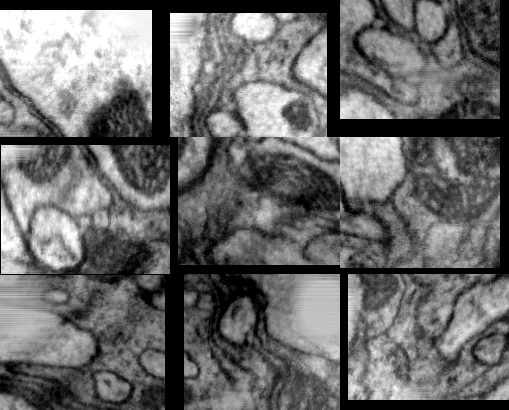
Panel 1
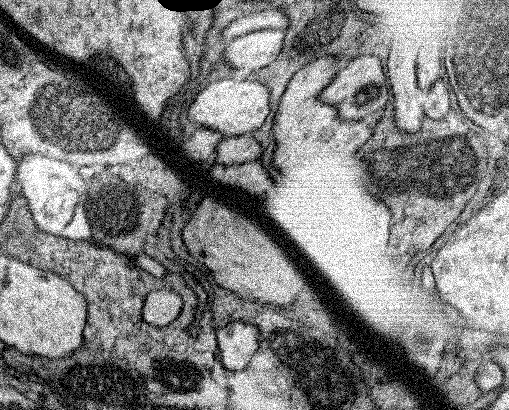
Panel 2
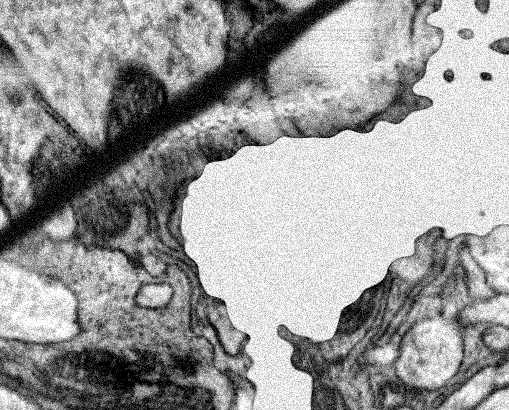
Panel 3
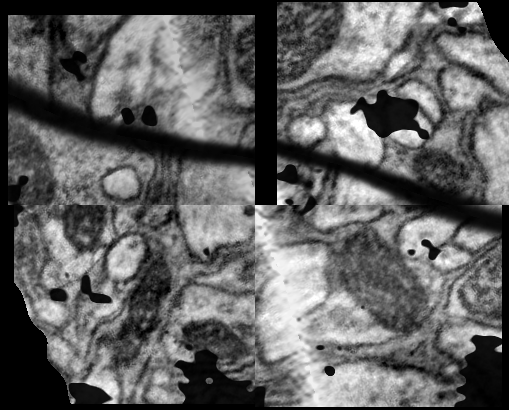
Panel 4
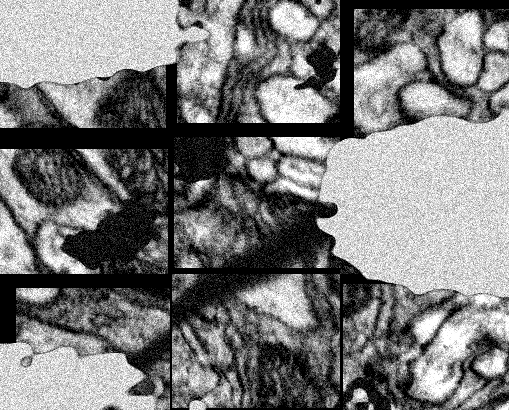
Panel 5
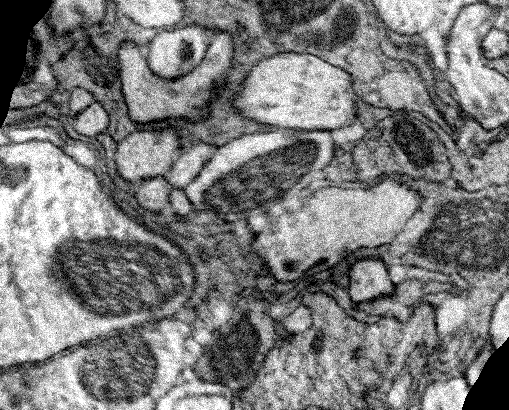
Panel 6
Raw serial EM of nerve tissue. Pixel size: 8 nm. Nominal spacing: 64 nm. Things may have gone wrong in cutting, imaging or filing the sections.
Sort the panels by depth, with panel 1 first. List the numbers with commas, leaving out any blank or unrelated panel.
1, 5, 6, 3, 2, 4

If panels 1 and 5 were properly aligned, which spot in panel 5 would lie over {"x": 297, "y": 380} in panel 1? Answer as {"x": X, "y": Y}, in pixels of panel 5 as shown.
{"x": 274, "y": 364}

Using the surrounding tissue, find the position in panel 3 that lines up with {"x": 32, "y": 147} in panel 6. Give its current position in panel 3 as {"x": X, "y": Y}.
{"x": 220, "y": 5}

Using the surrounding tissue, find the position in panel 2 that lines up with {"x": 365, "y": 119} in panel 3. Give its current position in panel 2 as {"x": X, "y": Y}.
{"x": 356, "y": 145}

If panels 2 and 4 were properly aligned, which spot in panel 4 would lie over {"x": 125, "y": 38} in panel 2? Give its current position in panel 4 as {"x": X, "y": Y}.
{"x": 357, "y": 11}

